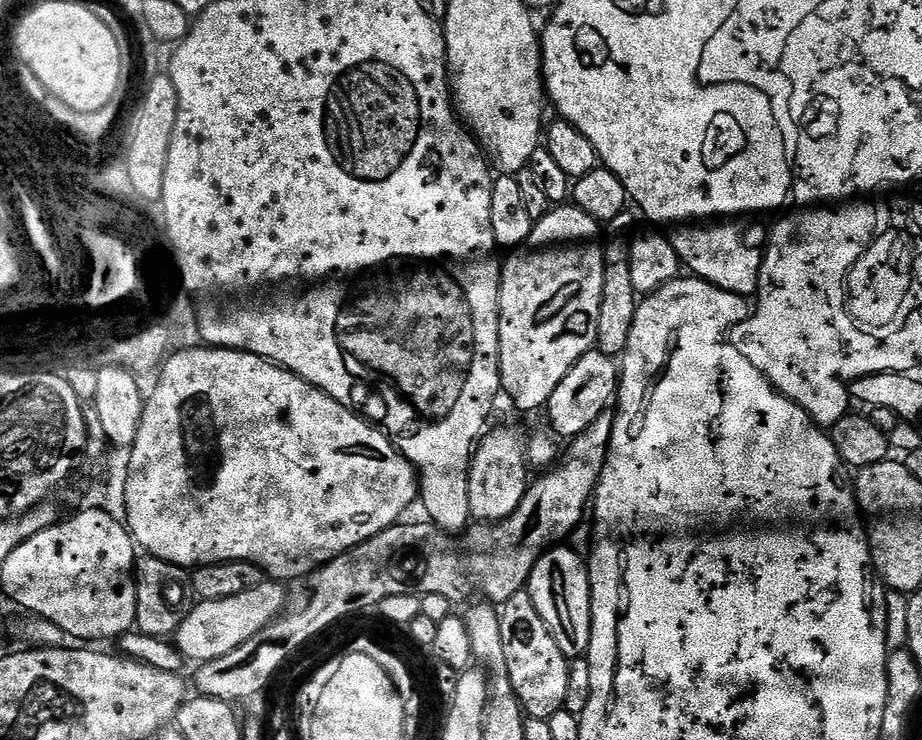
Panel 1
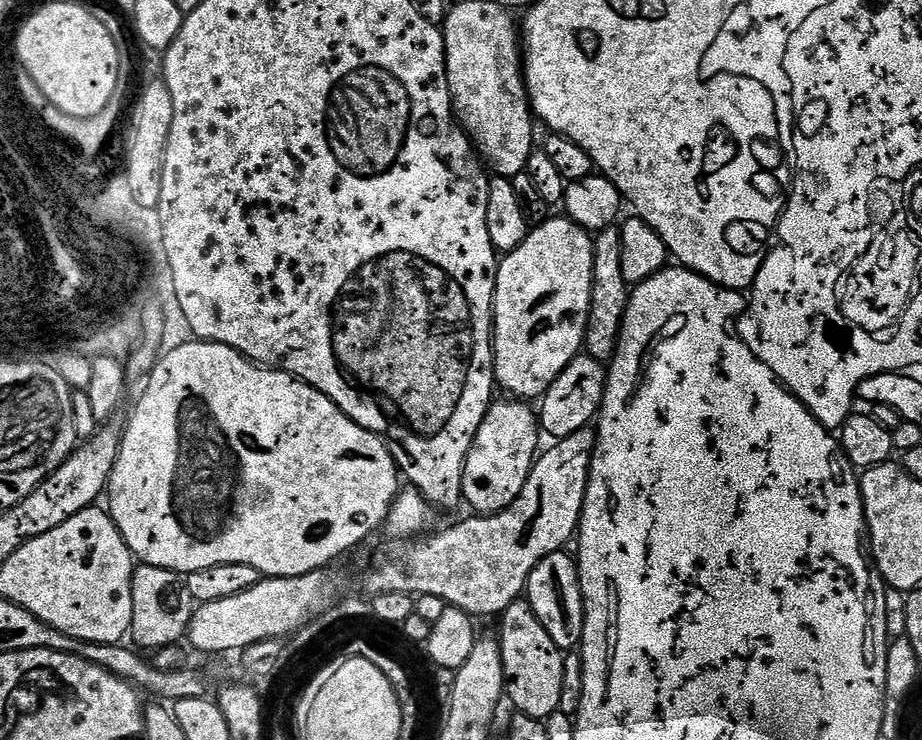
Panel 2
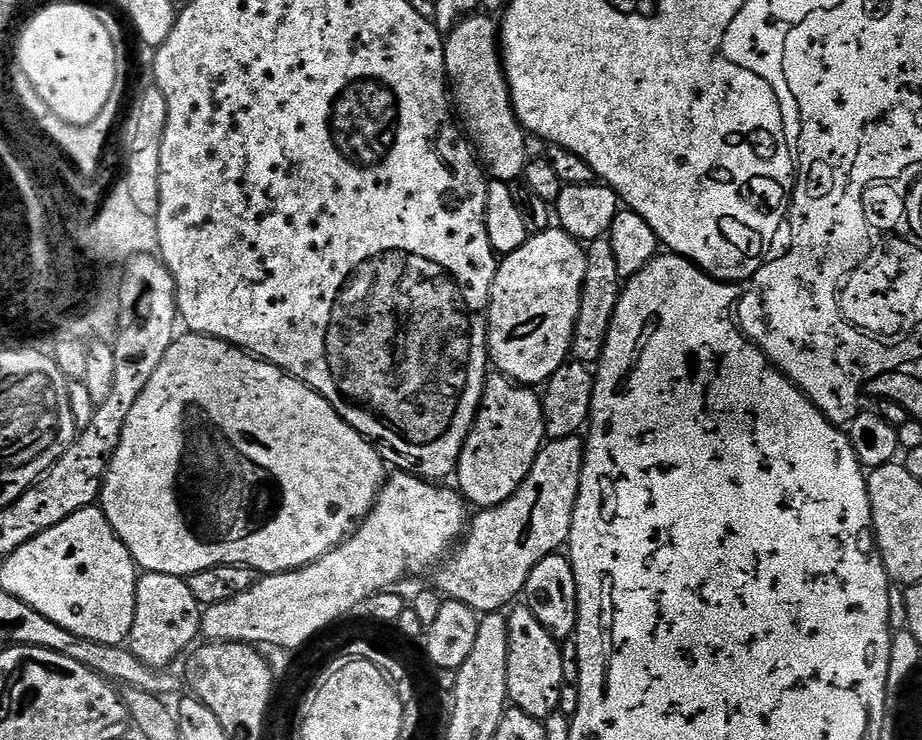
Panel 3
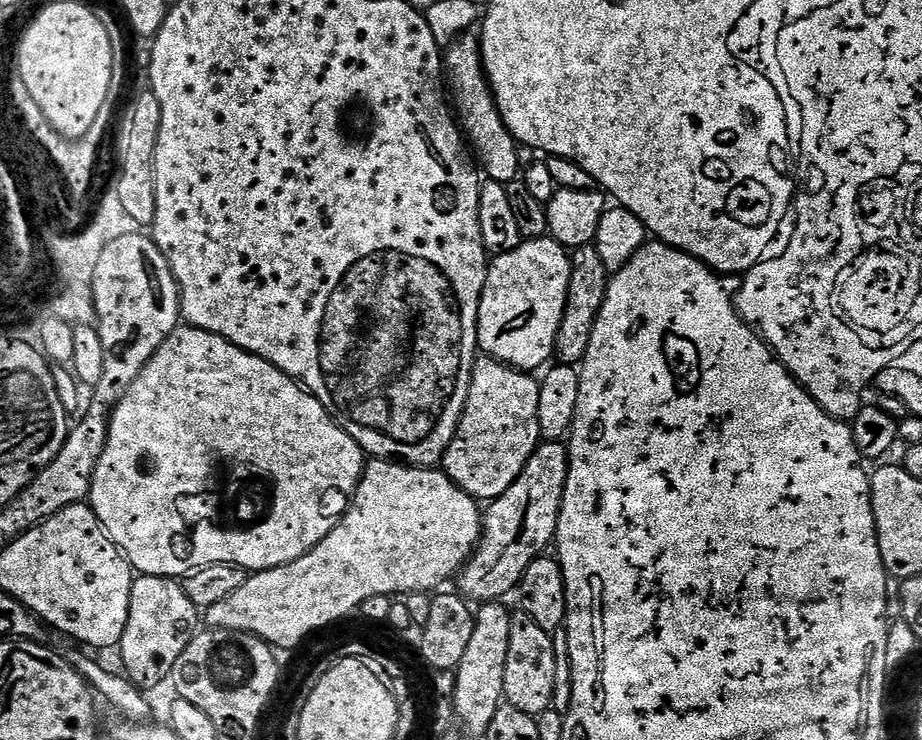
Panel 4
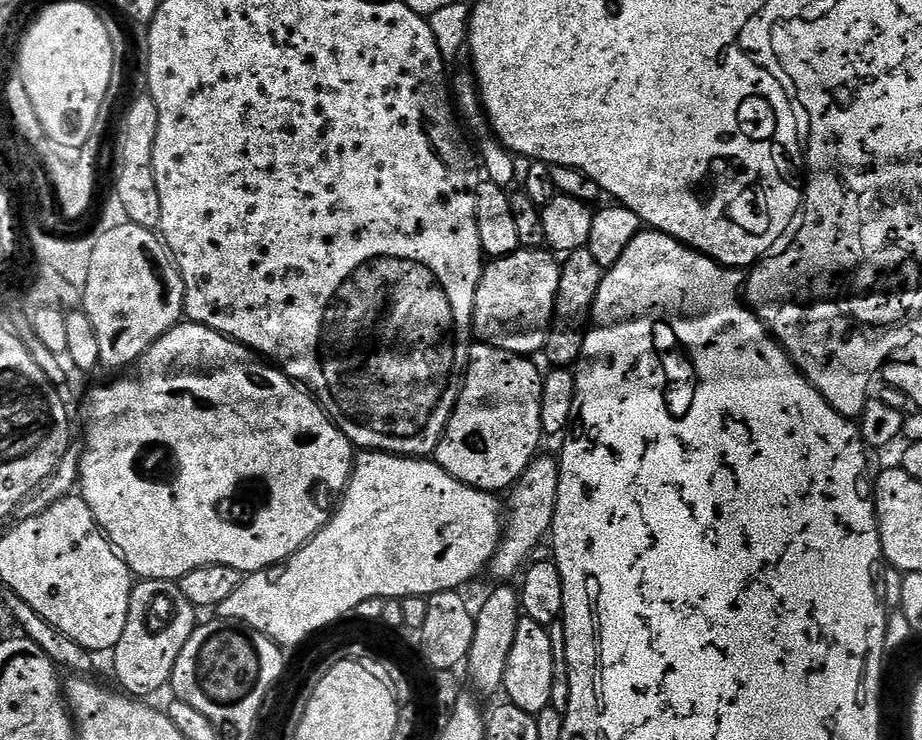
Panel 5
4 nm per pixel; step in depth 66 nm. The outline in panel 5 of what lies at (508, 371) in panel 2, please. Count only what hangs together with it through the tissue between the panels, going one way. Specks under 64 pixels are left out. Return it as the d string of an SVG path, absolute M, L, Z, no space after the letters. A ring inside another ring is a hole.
M521 250L485 263L478 290L474 294L472 330L475 339L519 356L532 358L543 353L556 316L556 295L560 285L561 267L561 261L548 250Z

